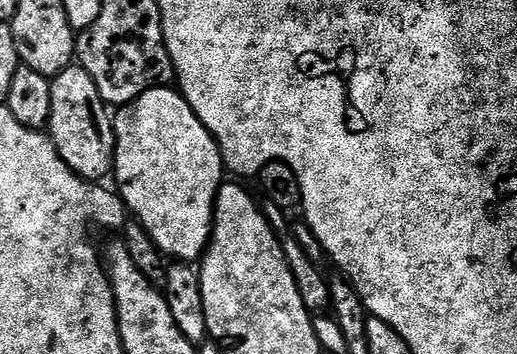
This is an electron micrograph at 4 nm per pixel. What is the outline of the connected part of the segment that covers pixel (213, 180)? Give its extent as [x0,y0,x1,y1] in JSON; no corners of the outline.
[114,86,226,264]

